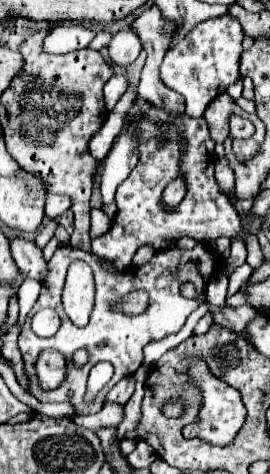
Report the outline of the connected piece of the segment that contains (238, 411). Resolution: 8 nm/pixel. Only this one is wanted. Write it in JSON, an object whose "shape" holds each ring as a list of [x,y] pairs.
{"shape":[[[190,356],[188,360],[190,360],[190,368],[186,370],[188,382],[192,382],[196,388],[200,388],[202,406],[200,406],[196,422],[184,426],[182,434],[186,438],[200,438],[200,440],[204,440],[208,444],[214,444],[214,446],[228,446],[228,444],[234,442],[238,430],[246,422],[246,408],[244,408],[244,402],[240,398],[240,392],[236,388],[232,388],[230,384],[226,384],[224,380],[216,378],[202,358]]]}

